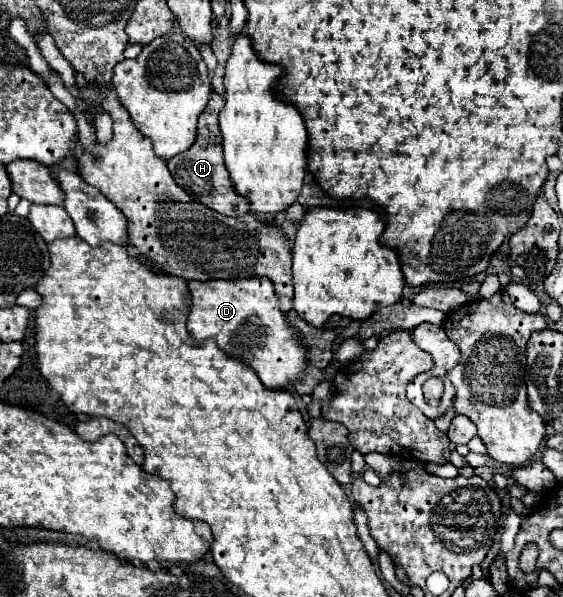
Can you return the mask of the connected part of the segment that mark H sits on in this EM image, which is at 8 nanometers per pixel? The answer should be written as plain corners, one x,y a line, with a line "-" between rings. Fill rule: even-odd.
211,93
211,99
209,99
207,107
199,115
199,121
197,121
197,139
195,139
195,143
185,153
179,153
179,155
171,157
167,161
167,165
169,165
169,171
171,171
173,179
195,201
207,205
209,209
213,209
213,211
217,211
221,215
227,215
227,217
243,217
245,213
251,213
249,201
233,191
233,187
231,187
233,183
229,179
227,167
223,163
223,147
221,147
219,125
217,125
217,117
219,117
223,105
225,105
225,99
219,93

